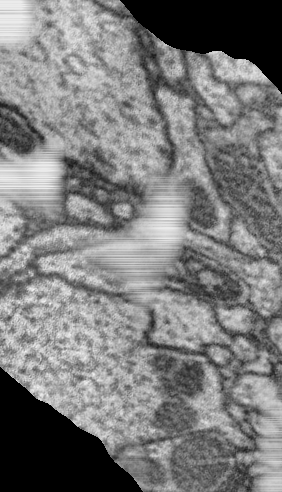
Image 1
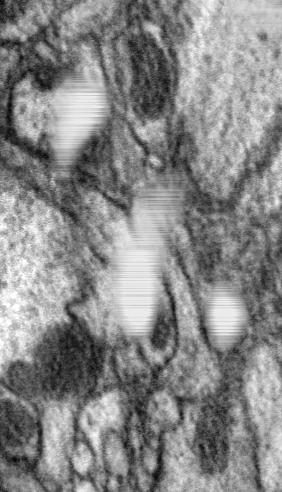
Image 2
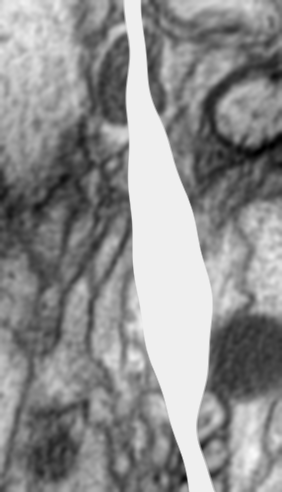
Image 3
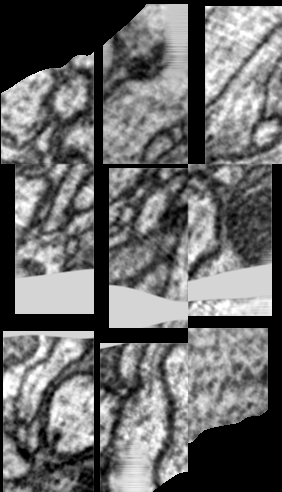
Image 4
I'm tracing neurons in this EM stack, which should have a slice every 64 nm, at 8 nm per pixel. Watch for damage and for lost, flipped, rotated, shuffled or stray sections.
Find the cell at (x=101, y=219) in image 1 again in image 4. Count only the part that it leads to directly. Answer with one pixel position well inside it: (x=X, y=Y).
(x=157, y=203)

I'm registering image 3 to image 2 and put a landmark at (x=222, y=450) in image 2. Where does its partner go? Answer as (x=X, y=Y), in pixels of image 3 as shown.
(x=41, y=454)

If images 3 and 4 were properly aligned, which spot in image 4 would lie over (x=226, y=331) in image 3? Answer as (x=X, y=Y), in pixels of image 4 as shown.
(x=233, y=209)

